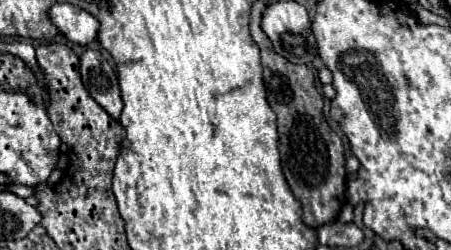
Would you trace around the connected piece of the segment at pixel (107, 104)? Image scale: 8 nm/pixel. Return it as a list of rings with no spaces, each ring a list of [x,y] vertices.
[[[87,50],[81,56],[81,78],[83,86],[91,98],[115,120],[119,120],[123,110],[121,90],[117,84],[117,74],[99,50]]]

